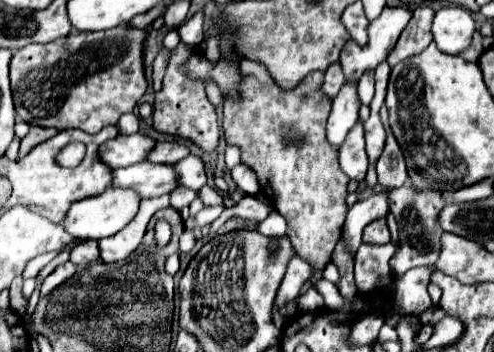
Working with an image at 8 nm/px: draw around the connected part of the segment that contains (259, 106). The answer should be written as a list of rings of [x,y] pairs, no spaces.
[[[239,61],[241,81],[239,81],[239,101],[225,101],[223,105],[223,133],[227,145],[235,145],[241,149],[241,161],[251,167],[259,179],[261,193],[271,201],[271,205],[285,217],[287,221],[287,237],[293,245],[295,255],[307,261],[313,273],[325,269],[331,259],[331,251],[341,237],[341,229],[347,215],[347,183],[349,177],[339,169],[337,149],[327,145],[325,123],[331,113],[331,99],[321,91],[323,73],[311,73],[303,85],[293,91],[279,89],[265,65],[255,61]]]

